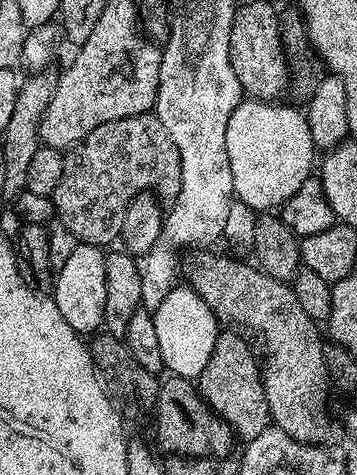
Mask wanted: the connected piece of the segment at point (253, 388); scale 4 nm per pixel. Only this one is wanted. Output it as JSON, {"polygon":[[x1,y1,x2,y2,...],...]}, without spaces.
{"polygon":[[218,332,215,351,211,351,211,359,207,359,207,367,203,367,195,384,210,409,233,428,240,440,242,437,242,442,251,442,255,435,263,435,263,431,270,428,267,395,261,382,261,366,255,356,254,346,240,332]]}

